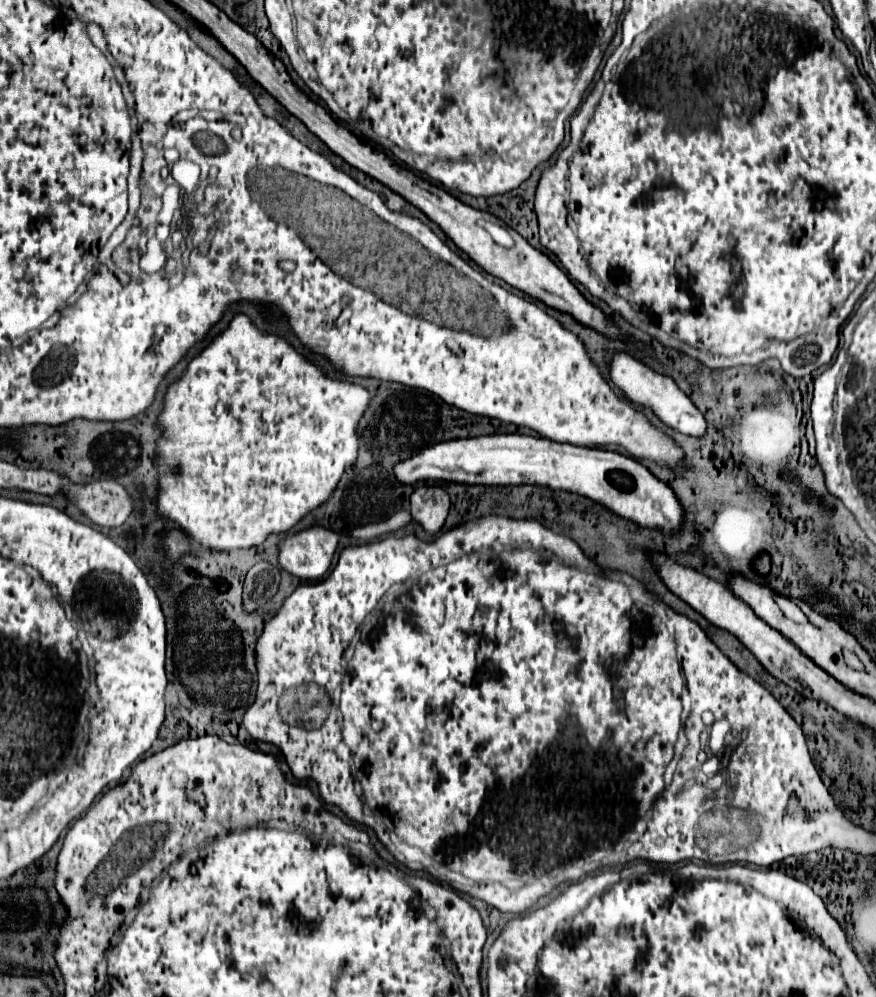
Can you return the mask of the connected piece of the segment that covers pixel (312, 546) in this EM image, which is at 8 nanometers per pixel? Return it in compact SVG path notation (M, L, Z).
M312 526L294 536L286 536L280 544L280 566L304 580L322 578L332 566L334 552L344 534L328 532L326 528Z

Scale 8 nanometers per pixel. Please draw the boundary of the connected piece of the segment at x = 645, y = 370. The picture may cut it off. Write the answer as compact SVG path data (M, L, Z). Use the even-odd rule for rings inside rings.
M620 352L612 358L612 366L610 366L610 376L612 376L612 382L626 392L626 396L638 404L644 404L644 406L650 406L654 410L654 414L664 422L668 424L670 428L682 432L682 434L688 434L688 436L698 436L702 438L708 430L706 426L706 420L704 416L700 414L700 410L692 404L692 400L674 384L672 378L668 376L662 376L658 372L654 372L650 366L646 366L642 360L630 356L628 352Z

